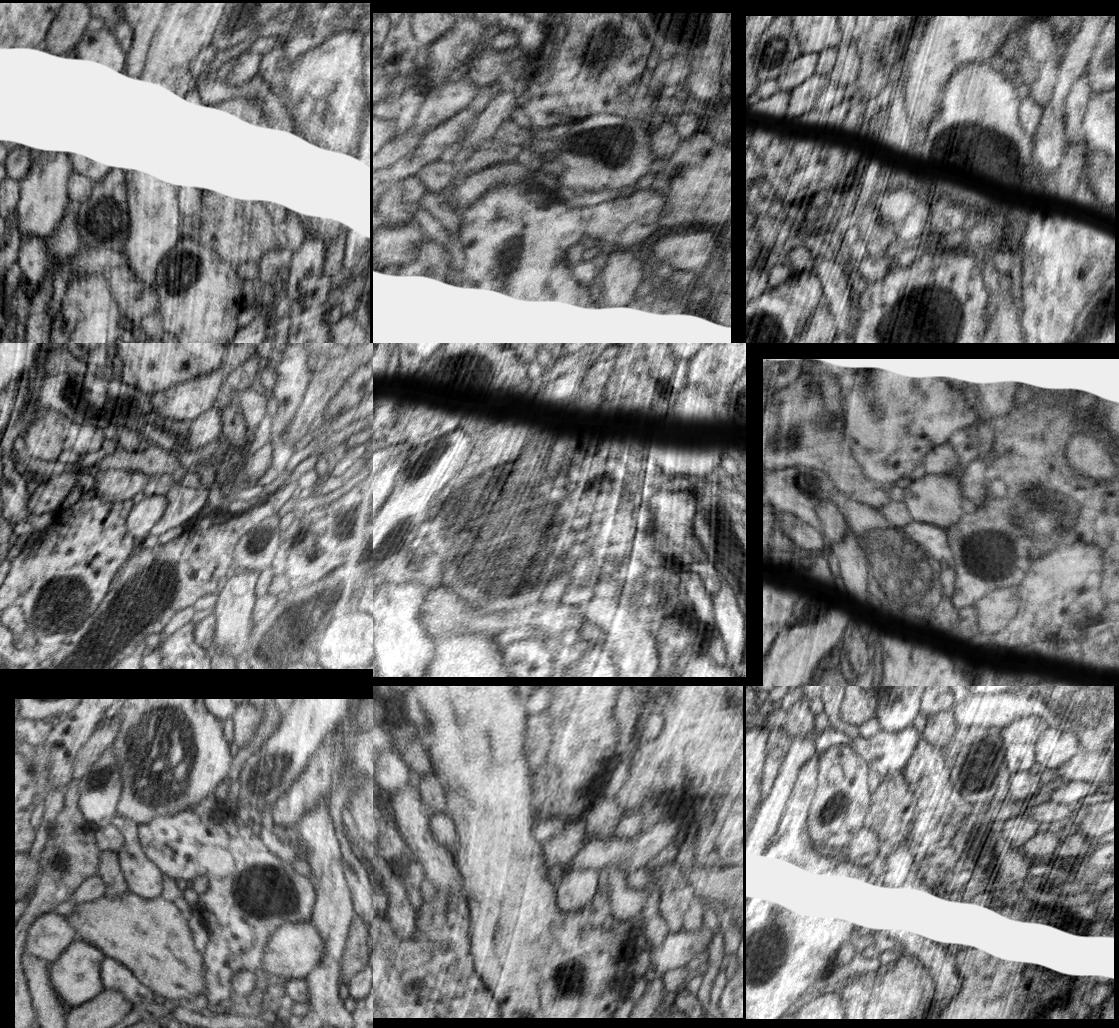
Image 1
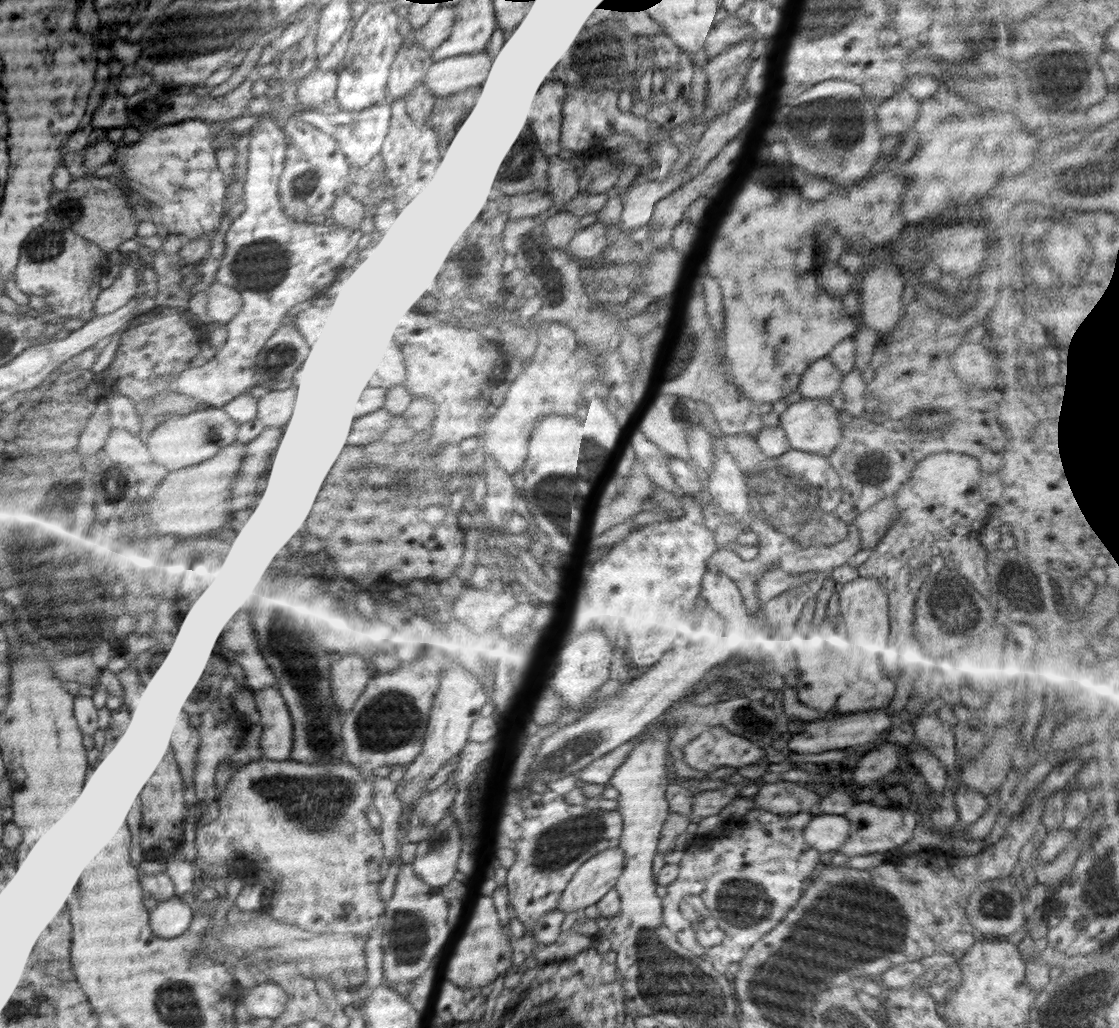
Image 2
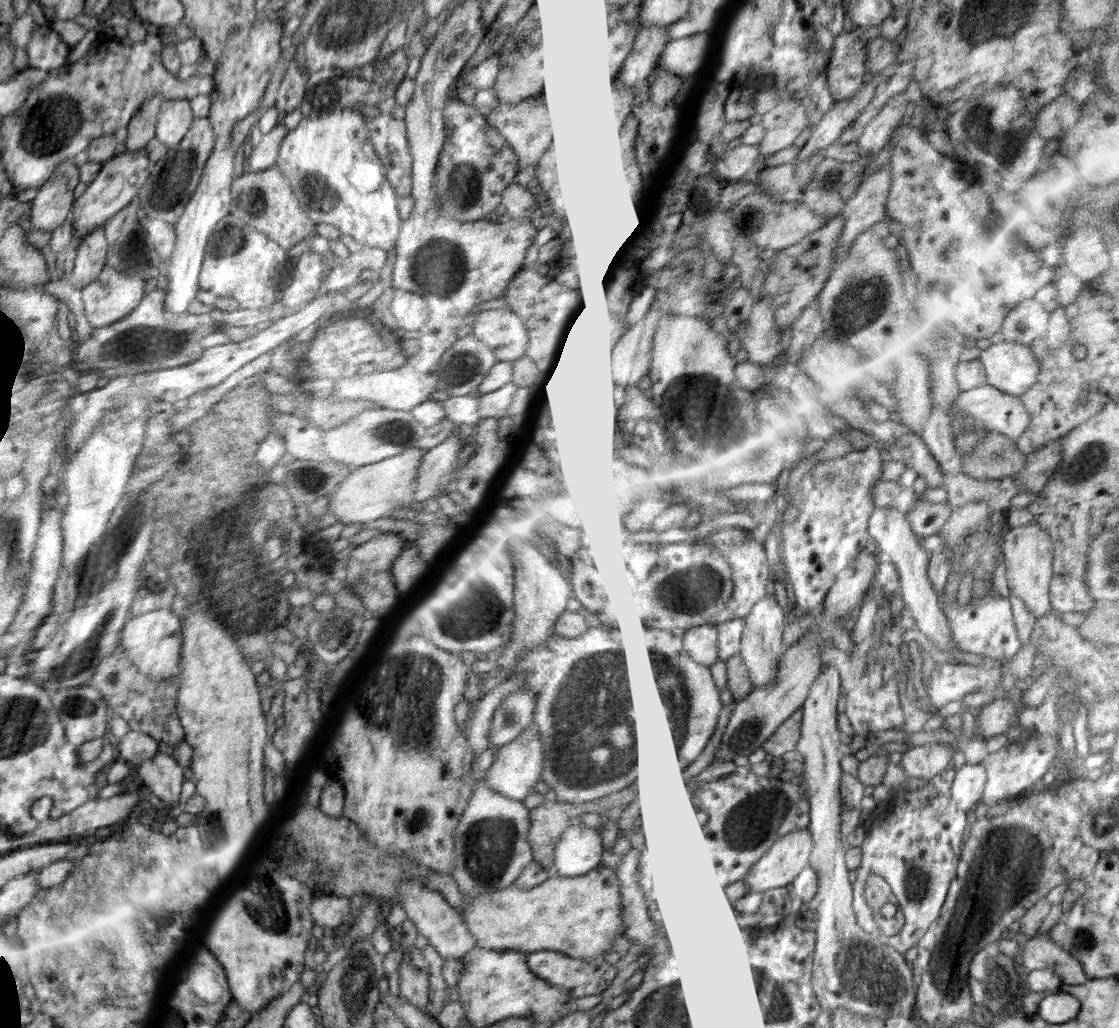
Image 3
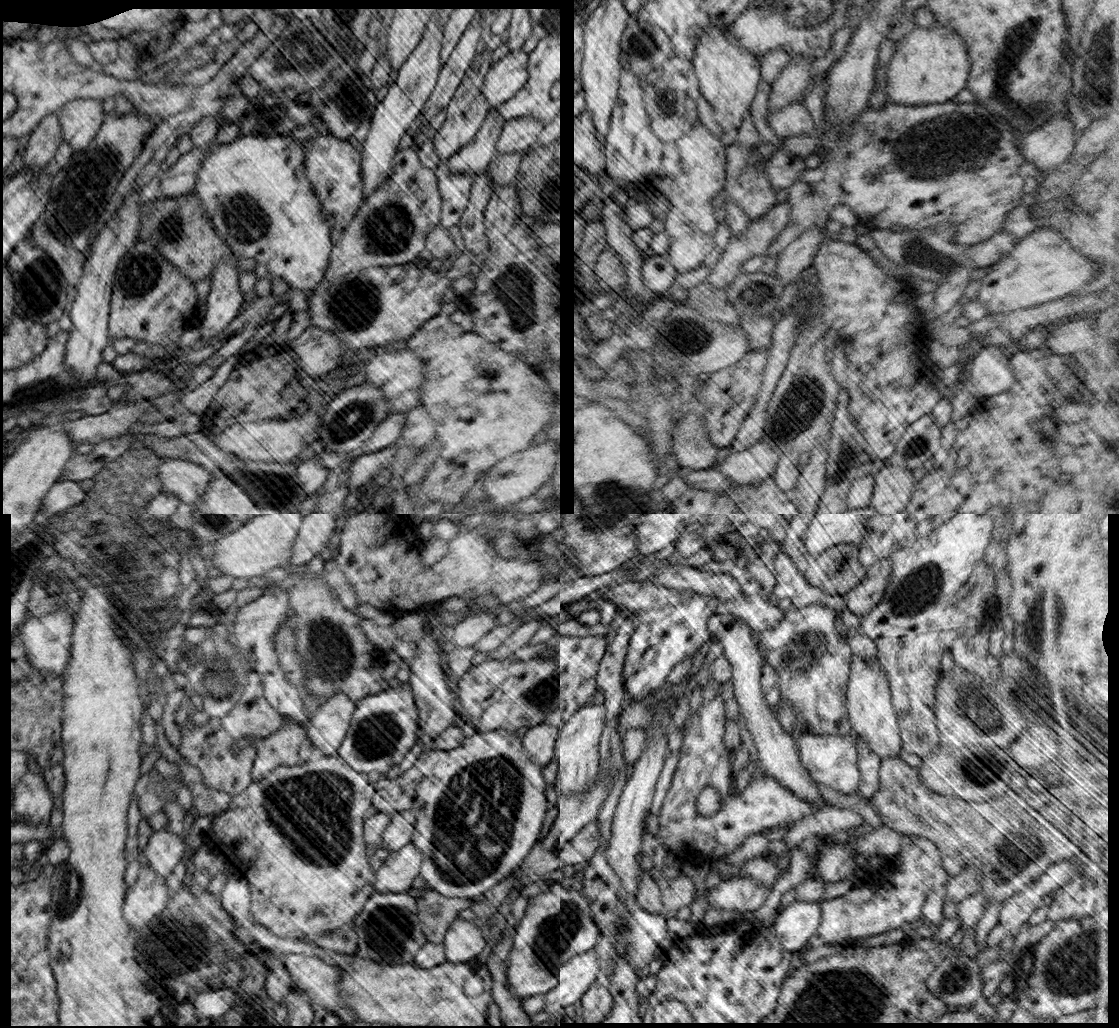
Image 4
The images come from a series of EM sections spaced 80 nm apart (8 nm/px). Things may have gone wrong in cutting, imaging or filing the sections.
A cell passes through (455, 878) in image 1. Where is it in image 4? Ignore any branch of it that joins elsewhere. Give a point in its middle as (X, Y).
(32, 800)

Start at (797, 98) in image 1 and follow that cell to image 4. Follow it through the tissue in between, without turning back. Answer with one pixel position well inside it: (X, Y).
(364, 470)

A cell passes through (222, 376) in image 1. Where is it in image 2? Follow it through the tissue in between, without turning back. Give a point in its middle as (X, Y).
(843, 730)

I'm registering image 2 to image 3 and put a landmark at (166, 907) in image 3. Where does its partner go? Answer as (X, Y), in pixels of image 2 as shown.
(16, 1001)

